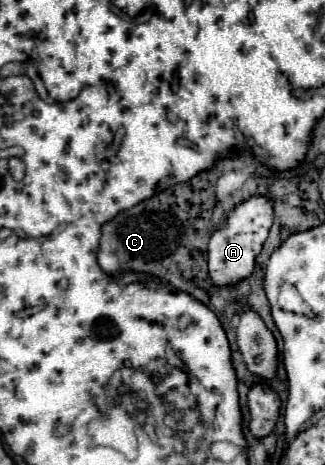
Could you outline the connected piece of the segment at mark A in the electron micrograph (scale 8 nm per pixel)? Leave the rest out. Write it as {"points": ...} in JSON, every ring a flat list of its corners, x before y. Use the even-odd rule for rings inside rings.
{"points":[[251,196,239,202,227,216,225,224,211,234,209,240,209,274,217,286,227,286,243,280,255,268,255,258,273,224,273,200,267,196]]}

